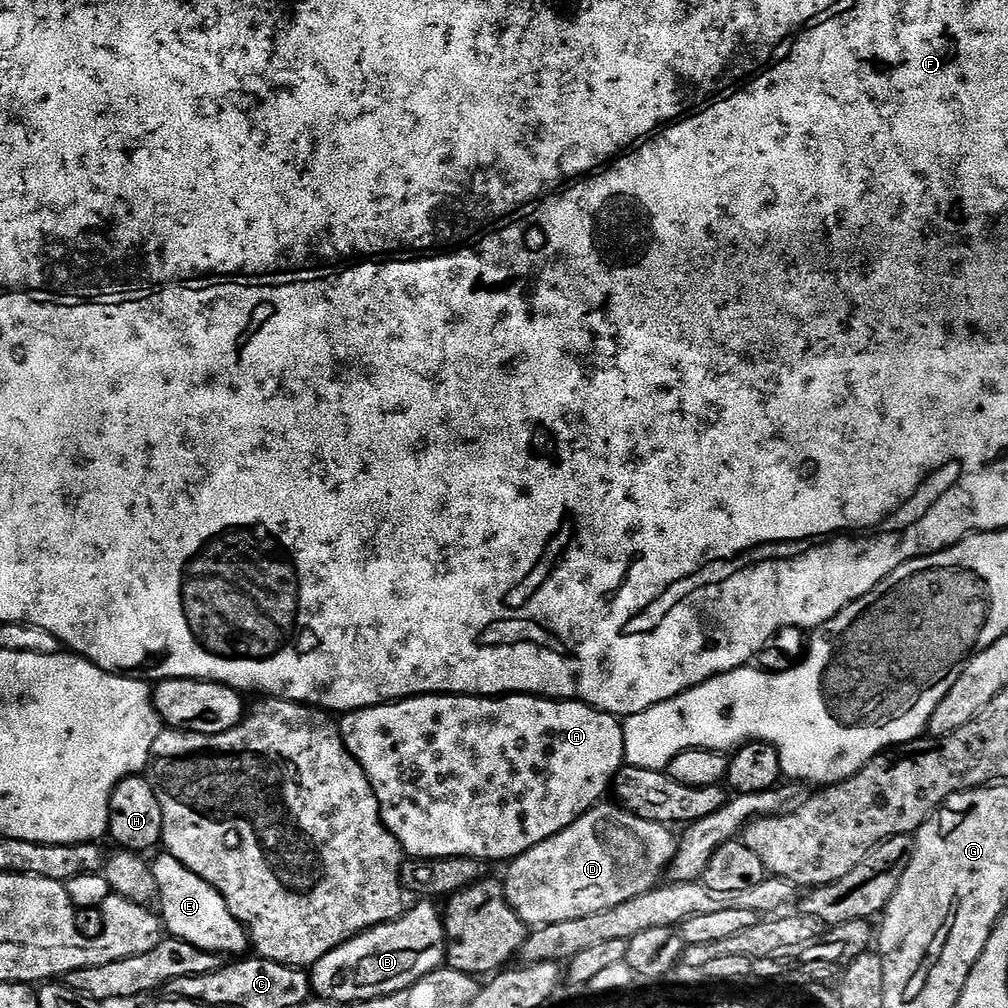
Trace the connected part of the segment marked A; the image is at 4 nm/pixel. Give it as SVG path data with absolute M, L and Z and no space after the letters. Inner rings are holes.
M413 696L410 700L397 700L391 704L379 704L373 708L359 708L356 712L349 712L343 717L344 721L339 721L338 727L340 737L346 746L346 750L358 762L358 766L362 766L362 770L366 774L366 778L370 782L370 786L374 790L374 794L378 798L378 806L380 807L380 817L384 819L384 825L390 830L390 834L394 834L394 838L398 838L401 849L409 857L418 859L430 858L450 858L451 856L469 856L475 860L483 860L491 862L491 860L504 860L503 862L511 862L516 857L521 856L526 850L530 850L534 846L538 846L544 840L550 839L554 834L558 834L566 826L570 826L578 819L583 812L588 812L591 808L595 808L597 804L605 799L604 791L613 787L615 778L619 772L625 767L624 759L624 726L617 717L600 712L597 708L592 708L589 704L581 704L578 700L546 700L538 696L501 696L499 698L485 698L482 696Z

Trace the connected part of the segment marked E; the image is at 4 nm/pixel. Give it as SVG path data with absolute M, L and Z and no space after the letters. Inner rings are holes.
M161 854L151 861L152 873L158 882L158 912L169 937L190 942L207 952L219 952L225 958L240 958L249 951L248 931L230 914L222 894L198 874L186 870L178 858Z

